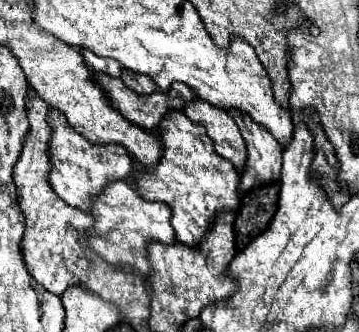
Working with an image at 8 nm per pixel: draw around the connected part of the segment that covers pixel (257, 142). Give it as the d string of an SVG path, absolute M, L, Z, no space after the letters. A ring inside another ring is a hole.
M227 109L227 113L239 125L249 149L249 161L239 185L241 193L247 193L255 185L265 185L265 181L279 181L283 153L279 141L263 125L255 123L247 113L241 113L239 109Z

